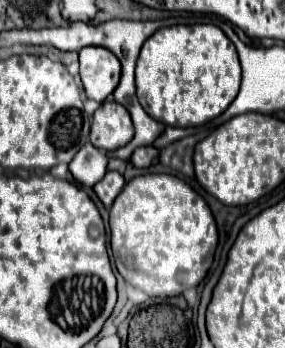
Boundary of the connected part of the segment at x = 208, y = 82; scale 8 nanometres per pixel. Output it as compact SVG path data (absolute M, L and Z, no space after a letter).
M174 25L158 29L144 45L136 63L138 101L150 117L172 127L194 127L228 109L240 89L240 61L232 41L216 25Z

